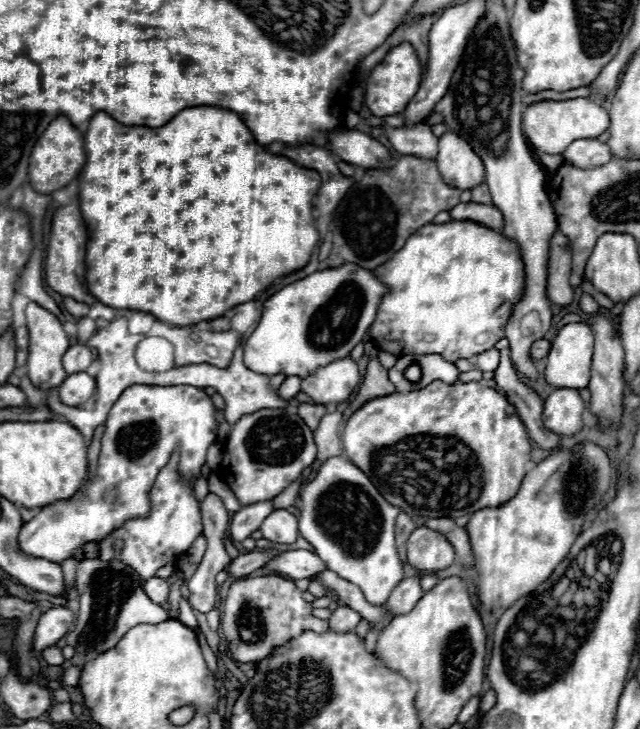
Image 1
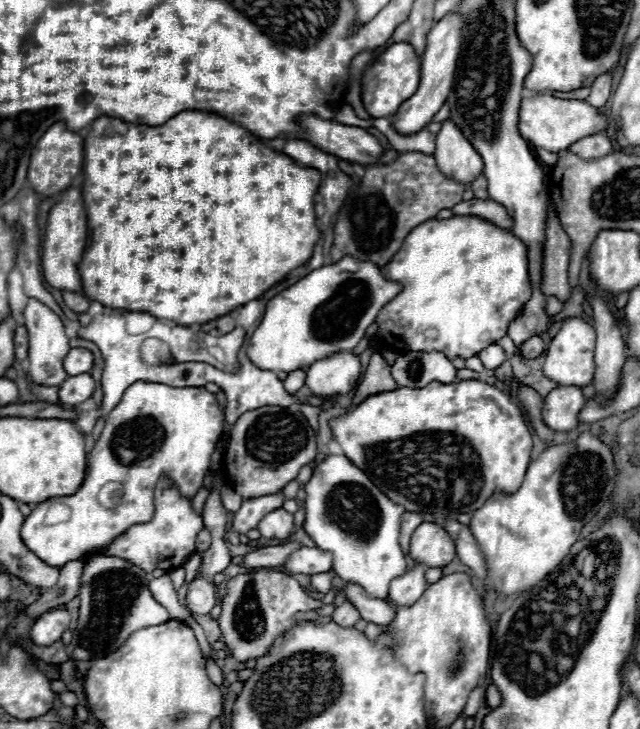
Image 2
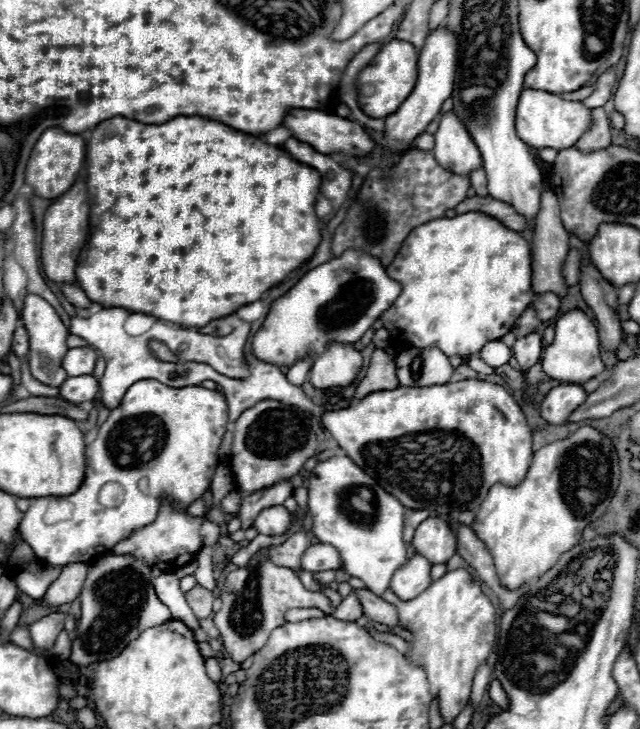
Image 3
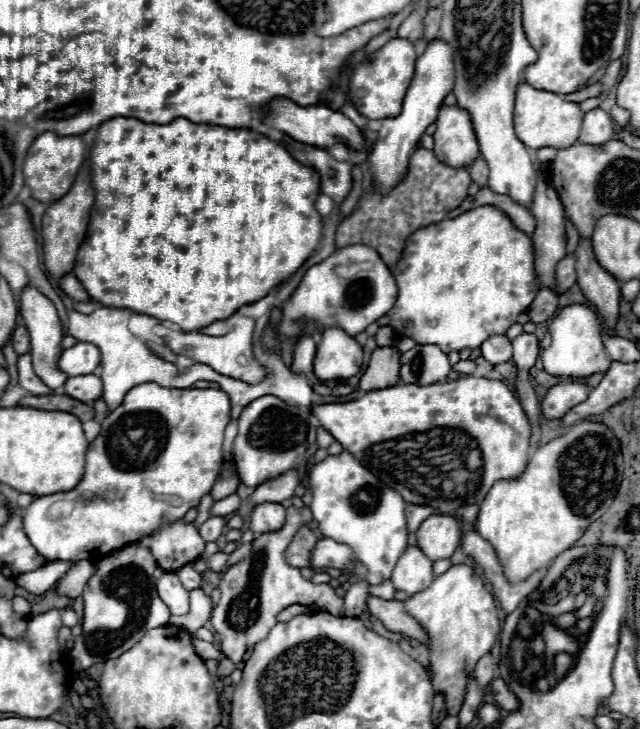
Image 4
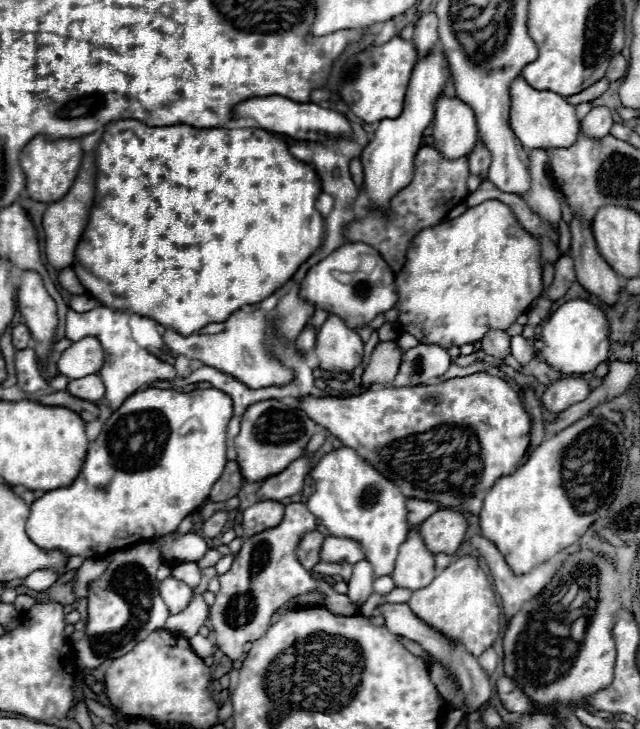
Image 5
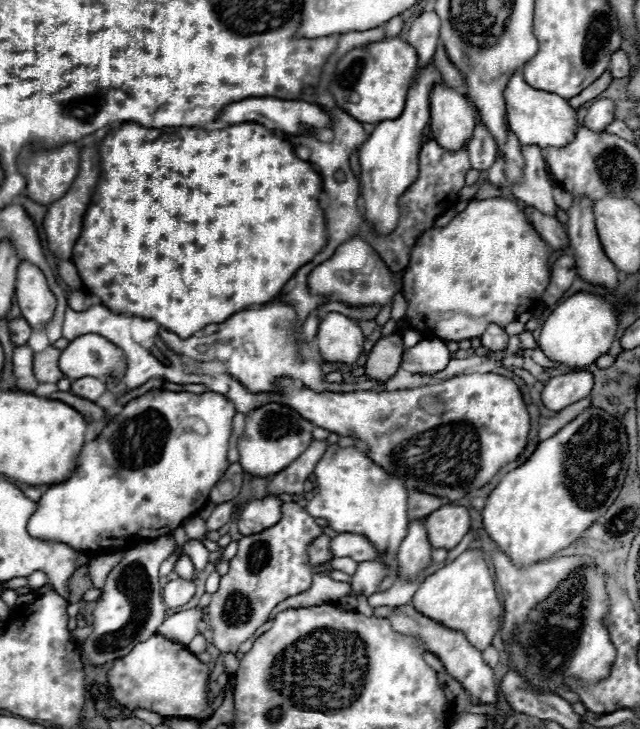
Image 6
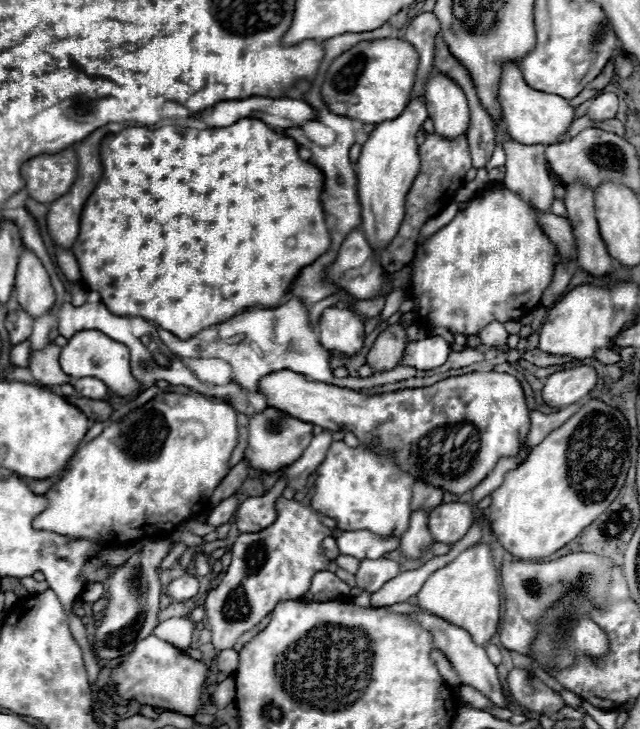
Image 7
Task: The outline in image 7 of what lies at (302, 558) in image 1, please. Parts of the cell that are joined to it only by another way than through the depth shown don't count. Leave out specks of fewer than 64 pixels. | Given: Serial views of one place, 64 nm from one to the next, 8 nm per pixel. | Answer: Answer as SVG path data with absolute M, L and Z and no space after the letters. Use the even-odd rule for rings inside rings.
M352 530L352 532L342 532L338 538L338 548L342 554L354 556L358 560L364 558L380 558L400 546L400 540L394 536L378 536L372 534L370 530Z

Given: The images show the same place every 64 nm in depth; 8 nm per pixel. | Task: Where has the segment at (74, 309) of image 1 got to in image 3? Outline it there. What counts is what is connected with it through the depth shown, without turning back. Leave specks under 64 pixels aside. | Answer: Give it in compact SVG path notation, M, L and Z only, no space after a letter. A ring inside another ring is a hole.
M78 282L62 284L62 292L64 292L64 296L66 296L76 308L88 308L88 306L92 304L90 298L84 294L84 290L78 286Z

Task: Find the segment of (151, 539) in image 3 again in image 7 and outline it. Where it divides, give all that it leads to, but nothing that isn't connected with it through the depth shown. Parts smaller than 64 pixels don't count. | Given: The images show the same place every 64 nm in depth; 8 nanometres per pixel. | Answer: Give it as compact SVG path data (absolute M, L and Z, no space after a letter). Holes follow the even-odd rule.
M196 552L194 556L196 556L196 566L194 566L196 574L198 574L198 576L210 576L210 564L208 564L208 556L206 556L206 554L200 554L200 552Z

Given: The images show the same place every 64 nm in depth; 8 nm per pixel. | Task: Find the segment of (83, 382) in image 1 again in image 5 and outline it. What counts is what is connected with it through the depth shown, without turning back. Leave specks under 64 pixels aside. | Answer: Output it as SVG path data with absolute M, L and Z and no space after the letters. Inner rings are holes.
M90 374L90 376L78 378L78 380L70 380L68 392L76 398L82 398L88 402L98 402L104 396L104 384L102 384L100 376Z

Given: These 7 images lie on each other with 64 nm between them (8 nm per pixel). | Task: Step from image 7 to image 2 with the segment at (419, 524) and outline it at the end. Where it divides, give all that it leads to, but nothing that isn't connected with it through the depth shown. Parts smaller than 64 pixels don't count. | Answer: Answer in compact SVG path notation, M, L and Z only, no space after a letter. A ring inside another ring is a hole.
M414 562L412 570L392 580L390 598L394 600L396 606L410 606L410 602L416 602L422 596L422 592L428 586L424 572L426 572L426 566L422 562Z

